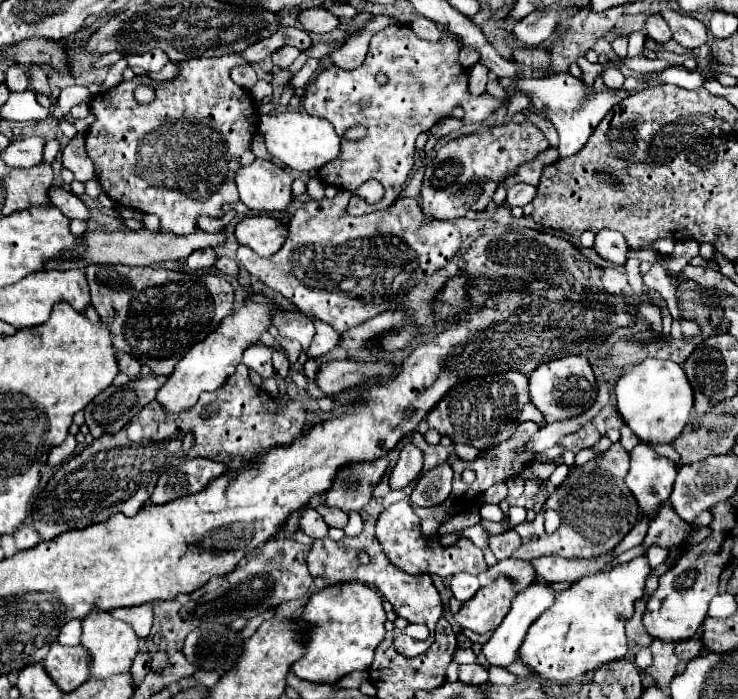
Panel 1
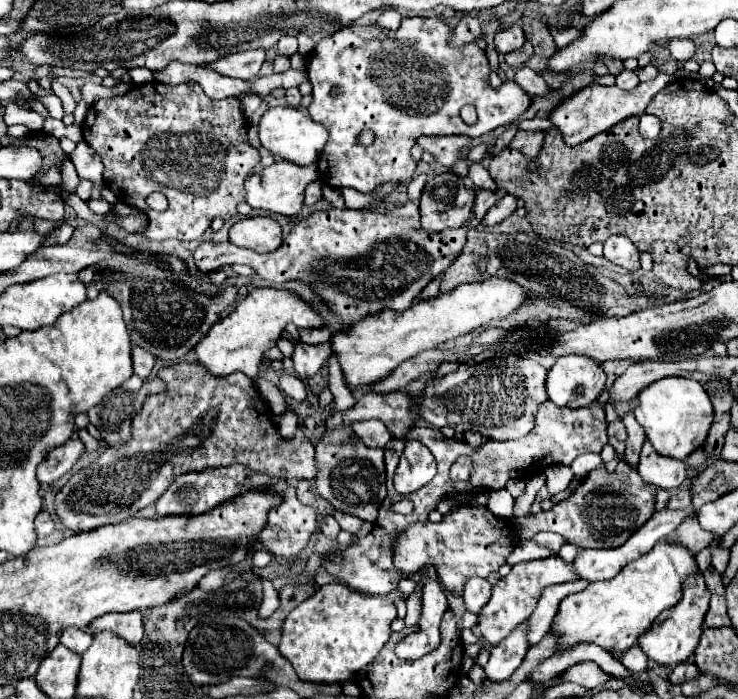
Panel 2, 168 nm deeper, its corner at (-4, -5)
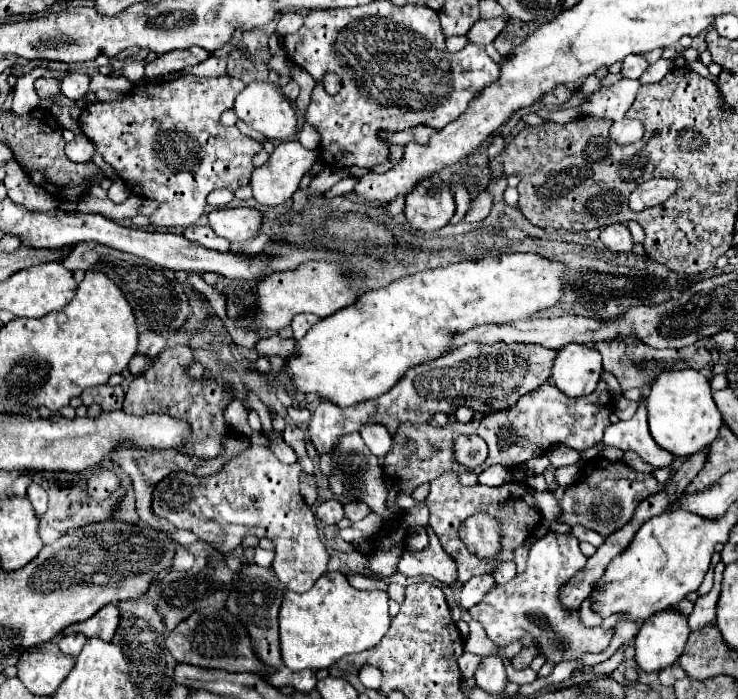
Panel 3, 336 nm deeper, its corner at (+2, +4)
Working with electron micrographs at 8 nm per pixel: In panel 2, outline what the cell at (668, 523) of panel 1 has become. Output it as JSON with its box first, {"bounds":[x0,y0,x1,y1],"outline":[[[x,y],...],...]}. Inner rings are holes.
{"bounds":[668,488,692,510],"outline":[[[682,488],[682,490],[676,490],[668,502],[668,508],[670,510],[676,510],[676,508],[686,508],[692,504],[692,498],[690,498],[690,490],[688,488]]]}

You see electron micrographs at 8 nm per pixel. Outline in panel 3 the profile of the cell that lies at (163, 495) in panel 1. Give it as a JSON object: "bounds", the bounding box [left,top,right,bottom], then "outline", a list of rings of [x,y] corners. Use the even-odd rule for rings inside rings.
{"bounds":[152,445,328,593],"outline":[[[250,445],[246,451],[234,455],[230,461],[224,463],[224,467],[210,477],[196,477],[186,471],[172,473],[164,477],[152,497],[152,509],[158,517],[168,519],[180,529],[192,531],[198,539],[208,541],[220,551],[232,551],[236,549],[244,537],[254,535],[254,537],[264,537],[270,539],[280,547],[280,553],[274,557],[274,573],[276,577],[294,593],[304,593],[312,589],[312,585],[326,573],[326,563],[328,563],[328,553],[326,545],[318,537],[316,521],[312,509],[306,505],[306,501],[300,495],[300,471],[302,467],[298,463],[284,465],[280,463],[274,453],[268,447],[260,445]]]}

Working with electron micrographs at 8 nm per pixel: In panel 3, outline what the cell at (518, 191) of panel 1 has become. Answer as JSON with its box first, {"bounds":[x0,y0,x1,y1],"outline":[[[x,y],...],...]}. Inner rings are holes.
{"bounds":[464,189,494,223],"outline":[[[482,189],[482,191],[478,193],[478,197],[470,203],[470,209],[468,209],[464,221],[468,221],[468,223],[478,223],[478,221],[486,219],[488,213],[490,213],[490,209],[492,209],[492,203],[494,203],[492,193],[490,193],[488,189]]]}

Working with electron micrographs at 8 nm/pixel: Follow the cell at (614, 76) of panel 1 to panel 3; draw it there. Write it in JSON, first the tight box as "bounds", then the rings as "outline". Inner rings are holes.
{"bounds":[620,55,648,79],"outline":[[[628,55],[624,61],[622,61],[622,71],[620,75],[626,77],[626,79],[638,79],[644,71],[646,71],[648,63],[644,61],[642,55]]]}

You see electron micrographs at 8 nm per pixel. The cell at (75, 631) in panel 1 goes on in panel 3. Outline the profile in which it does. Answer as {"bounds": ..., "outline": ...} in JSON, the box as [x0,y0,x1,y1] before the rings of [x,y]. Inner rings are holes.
{"bounds":[58,633,86,657],"outline":[[[82,633],[60,635],[60,637],[58,637],[58,647],[60,647],[60,651],[64,651],[66,655],[76,657],[76,655],[80,653],[80,649],[84,647],[84,641],[86,641],[86,635],[82,635]]]}

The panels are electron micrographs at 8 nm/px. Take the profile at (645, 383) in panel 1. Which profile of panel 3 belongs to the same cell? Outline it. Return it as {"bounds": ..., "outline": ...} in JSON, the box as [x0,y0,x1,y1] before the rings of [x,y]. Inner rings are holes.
{"bounds":[640,371,722,457],"outline":[[[664,371],[650,383],[650,393],[640,399],[648,409],[648,423],[654,441],[676,457],[688,457],[710,445],[722,427],[722,415],[712,399],[712,389],[702,371]]]}

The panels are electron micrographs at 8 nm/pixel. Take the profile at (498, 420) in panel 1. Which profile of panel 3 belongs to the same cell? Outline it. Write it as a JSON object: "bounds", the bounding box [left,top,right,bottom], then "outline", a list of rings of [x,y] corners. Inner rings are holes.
{"bounds":[308,343,556,453],"outline":[[[496,343],[496,345],[464,345],[436,361],[422,363],[404,373],[404,377],[384,395],[352,405],[352,409],[340,409],[332,401],[322,401],[308,425],[310,439],[318,453],[330,453],[336,437],[344,433],[358,431],[364,423],[380,421],[390,433],[398,429],[400,423],[426,423],[436,413],[454,415],[458,407],[472,407],[476,415],[490,415],[498,411],[510,411],[520,397],[530,393],[548,381],[552,361],[556,351],[542,349],[540,345],[520,345],[520,343]]]}

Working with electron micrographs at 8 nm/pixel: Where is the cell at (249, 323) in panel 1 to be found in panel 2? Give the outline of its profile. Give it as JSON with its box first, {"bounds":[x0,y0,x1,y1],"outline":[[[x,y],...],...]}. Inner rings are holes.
{"bounds":[196,288,324,378],"outline":[[[256,288],[252,290],[236,310],[212,326],[210,334],[196,346],[196,360],[202,362],[210,374],[214,376],[228,376],[236,370],[244,372],[248,378],[256,378],[258,364],[262,354],[272,348],[278,336],[284,332],[286,324],[296,324],[298,328],[322,328],[324,320],[314,310],[314,306],[290,290],[276,290],[276,288]]]}

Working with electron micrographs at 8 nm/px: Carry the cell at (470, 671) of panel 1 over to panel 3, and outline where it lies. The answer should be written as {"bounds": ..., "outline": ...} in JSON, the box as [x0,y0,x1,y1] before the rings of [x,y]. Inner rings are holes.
{"bounds":[458,653,480,679],"outline":[[[464,653],[460,659],[458,659],[458,665],[460,665],[460,673],[464,679],[472,677],[476,673],[476,667],[480,665],[480,657],[474,655],[474,653]]]}

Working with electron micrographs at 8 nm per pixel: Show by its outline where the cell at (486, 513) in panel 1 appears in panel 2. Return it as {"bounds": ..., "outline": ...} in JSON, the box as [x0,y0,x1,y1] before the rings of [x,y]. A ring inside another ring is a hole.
{"bounds":[486,490,514,518],"outline":[[[494,490],[488,496],[488,504],[486,508],[490,512],[494,512],[494,516],[498,518],[512,518],[512,508],[514,508],[514,498],[510,496],[508,490]]]}

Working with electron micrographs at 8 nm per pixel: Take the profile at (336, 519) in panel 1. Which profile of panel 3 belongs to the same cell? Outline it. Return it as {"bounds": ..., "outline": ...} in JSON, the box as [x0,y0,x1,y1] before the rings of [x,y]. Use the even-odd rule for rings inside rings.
{"bounds":[344,499,370,523],"outline":[[[352,499],[352,501],[346,501],[346,503],[344,503],[344,513],[346,513],[346,519],[350,519],[352,523],[356,523],[356,521],[364,519],[364,517],[370,513],[370,509],[368,509],[368,505],[364,505],[362,501]]]}

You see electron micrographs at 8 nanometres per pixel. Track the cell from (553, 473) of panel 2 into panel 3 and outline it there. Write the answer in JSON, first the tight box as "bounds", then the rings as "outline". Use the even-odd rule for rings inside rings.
{"bounds":[548,445,580,469],"outline":[[[556,445],[552,449],[548,449],[548,459],[552,463],[554,469],[560,469],[560,467],[566,467],[566,465],[580,465],[580,455],[578,451],[574,449],[564,449],[564,445]]]}

